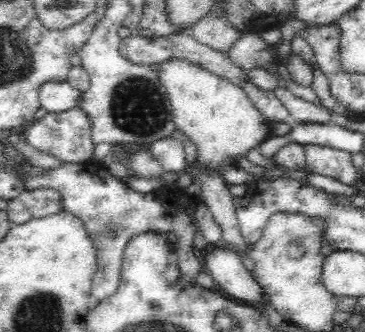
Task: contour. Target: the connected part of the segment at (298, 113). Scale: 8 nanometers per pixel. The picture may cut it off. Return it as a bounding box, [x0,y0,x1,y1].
[273,88,330,127]

